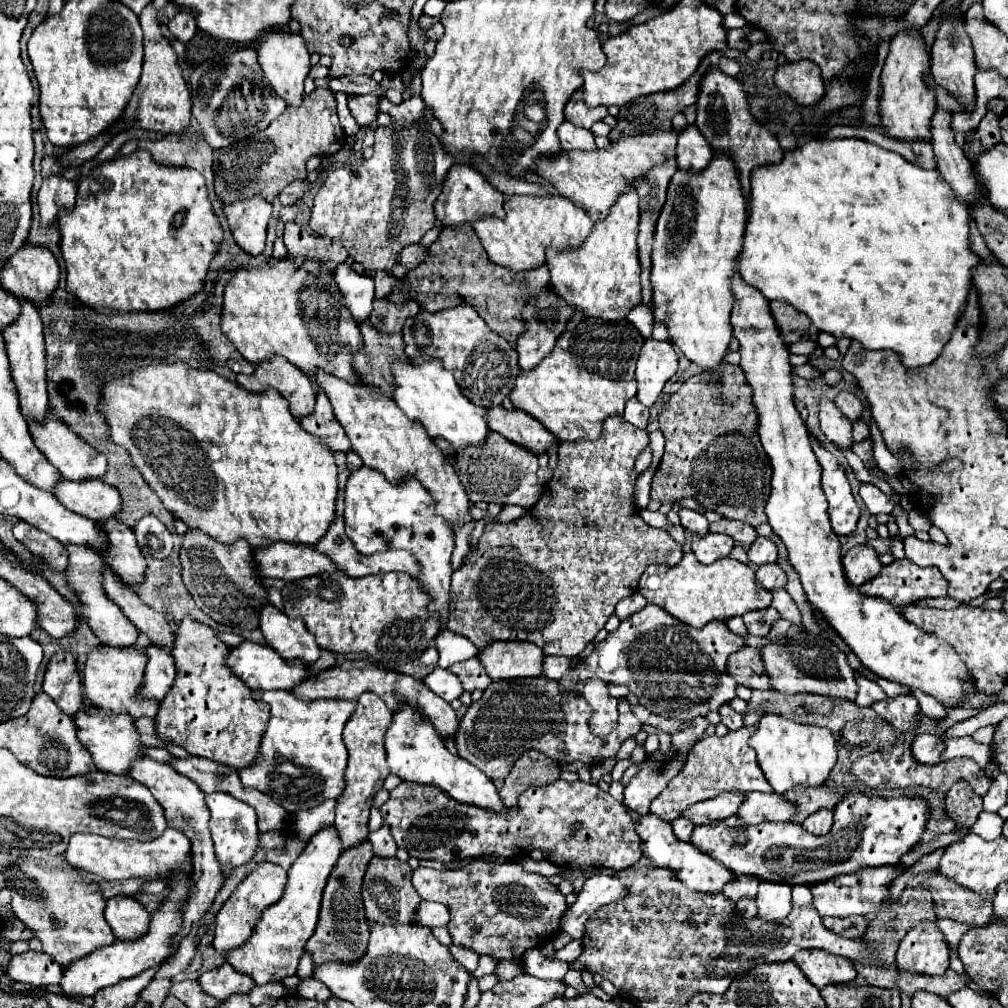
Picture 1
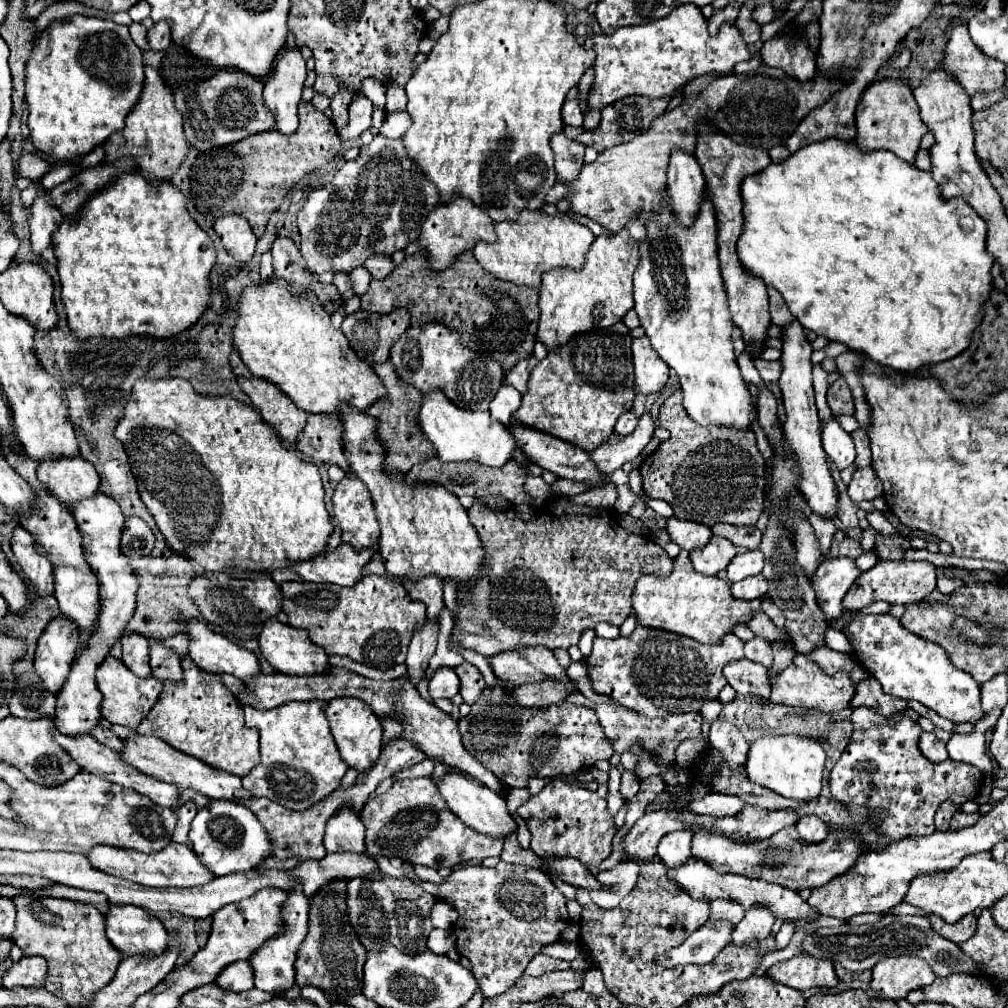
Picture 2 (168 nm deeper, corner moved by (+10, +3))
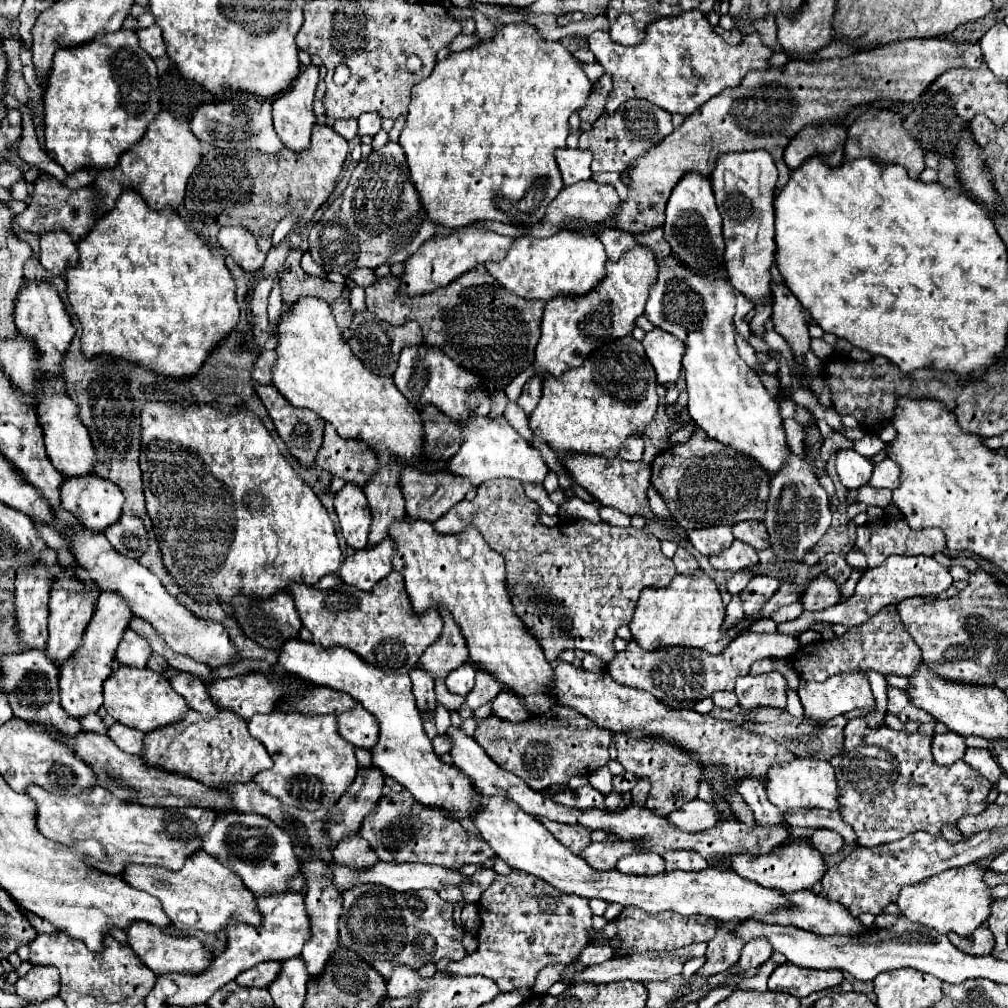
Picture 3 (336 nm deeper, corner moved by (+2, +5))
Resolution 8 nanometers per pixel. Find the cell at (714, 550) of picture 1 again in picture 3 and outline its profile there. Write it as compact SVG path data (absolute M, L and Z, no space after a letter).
M735 541L729 549L725 549L725 553L719 553L717 557L709 557L713 569L721 569L721 571L741 571L747 567L757 567L759 565L759 555L757 551L743 543L743 541Z

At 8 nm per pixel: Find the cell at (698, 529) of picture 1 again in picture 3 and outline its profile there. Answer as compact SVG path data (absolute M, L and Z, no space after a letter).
M709 527L709 529L695 529L693 533L687 533L691 545L711 557L711 555L717 555L721 553L723 549L731 547L731 543L735 541L733 533L731 533L731 527Z

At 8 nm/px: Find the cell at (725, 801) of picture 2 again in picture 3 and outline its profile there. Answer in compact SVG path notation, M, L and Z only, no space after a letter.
M693 799L693 801L681 805L681 809L667 815L667 821L671 825L675 825L677 829L687 831L687 833L711 829L717 823L717 819L721 819L721 813L717 813L713 809L713 805L709 805L701 799Z

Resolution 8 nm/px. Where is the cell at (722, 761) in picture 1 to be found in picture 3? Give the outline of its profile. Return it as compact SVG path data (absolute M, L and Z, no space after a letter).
M811 809L811 811L799 811L799 813L787 813L783 815L791 827L813 827L813 829L831 829L837 831L847 845L857 843L855 831L845 825L841 815L837 811L825 811L825 809Z

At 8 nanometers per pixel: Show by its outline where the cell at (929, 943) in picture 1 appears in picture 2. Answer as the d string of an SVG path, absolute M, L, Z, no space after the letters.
M899 955L881 959L873 967L871 987L885 999L905 999L911 989L927 987L933 983L935 973L929 963L925 963L917 955Z

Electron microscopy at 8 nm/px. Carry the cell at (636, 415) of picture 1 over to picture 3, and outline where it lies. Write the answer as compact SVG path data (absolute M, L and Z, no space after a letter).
M633 437L629 441L625 441L619 457L625 459L625 461L641 461L641 455L643 455L643 449L645 449L645 443L643 443L643 437Z

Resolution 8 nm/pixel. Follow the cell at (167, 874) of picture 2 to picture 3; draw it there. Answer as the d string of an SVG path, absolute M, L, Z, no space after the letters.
M205 851L189 857L185 867L179 873L169 873L167 869L131 865L123 873L127 883L139 891L147 891L163 903L165 913L171 923L181 931L203 931L217 933L227 929L231 923L245 923L251 927L261 927L261 913L257 911L257 901L249 889L245 889L241 877L229 867L221 865L215 857L209 857Z

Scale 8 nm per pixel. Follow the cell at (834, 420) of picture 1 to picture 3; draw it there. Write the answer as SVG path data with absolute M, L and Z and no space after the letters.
M841 449L837 453L837 473L847 489L859 489L869 483L873 467L867 457L859 455L853 449Z

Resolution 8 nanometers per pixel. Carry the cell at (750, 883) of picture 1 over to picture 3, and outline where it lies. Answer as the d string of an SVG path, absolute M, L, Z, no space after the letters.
M717 925L717 933L713 941L707 945L707 963L697 971L703 977L717 975L737 963L737 957L743 949L743 941L739 937L733 937L733 931L737 925Z

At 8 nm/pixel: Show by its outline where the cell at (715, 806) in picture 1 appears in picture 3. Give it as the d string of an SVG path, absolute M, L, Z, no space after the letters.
M617 841L617 843L589 843L579 857L585 859L593 869L599 871L609 871L615 869L615 863L619 861L621 855L629 855L629 853L637 853L637 845L625 845L625 841Z

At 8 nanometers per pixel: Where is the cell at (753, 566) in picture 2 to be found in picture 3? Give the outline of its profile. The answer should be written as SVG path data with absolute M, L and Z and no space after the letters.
M739 571L739 573L733 573L733 575L727 579L727 591L729 591L731 595L741 593L741 591L745 589L745 585L747 585L747 581L749 581L751 577L753 577L753 575L751 575L749 571Z

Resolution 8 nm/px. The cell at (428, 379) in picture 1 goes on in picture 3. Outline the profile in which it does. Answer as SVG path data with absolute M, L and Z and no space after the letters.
M475 417L473 421L459 423L463 427L463 445L457 455L449 463L449 471L461 477L467 477L473 485L483 485L491 479L517 479L521 483L541 485L549 467L541 453L533 449L503 417L489 419L489 417Z

